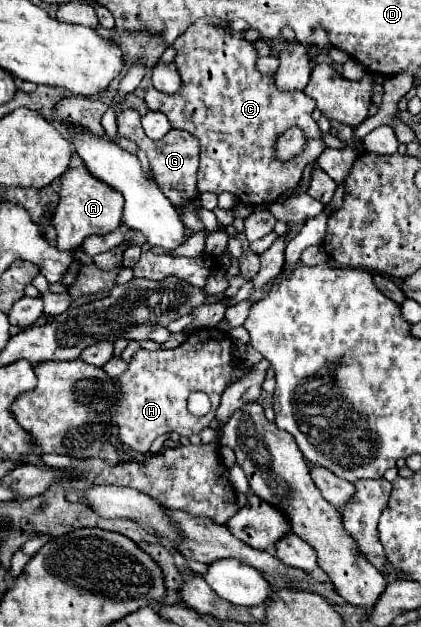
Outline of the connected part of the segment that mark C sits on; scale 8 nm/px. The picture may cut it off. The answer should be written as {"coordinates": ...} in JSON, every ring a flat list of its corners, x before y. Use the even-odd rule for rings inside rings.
{"coordinates":[[214,17,198,19,196,23,190,25,190,29,186,29,172,43,172,47,176,49,174,65,178,67,178,71,182,75,180,91,176,95,166,95,166,93,158,93,156,89,146,89,144,101,148,103,148,109,158,109,158,111,166,113,172,127,184,129,200,139,200,169,198,169,198,191,200,193,230,191,244,205,268,205,268,203,274,203,284,191,298,187,306,165,316,161,318,155,326,149,326,145,320,137,322,133,318,129,318,123,312,119,316,101,312,97,304,95,302,91,298,91,298,93,278,91,272,75,262,75,256,71,258,57,254,53,252,43,242,41,242,33,224,33,224,31,216,29,214,27,216,23,222,25,224,21,214,19],[292,125,298,125,304,131,308,145,292,161,280,163,274,157,274,141,280,131,286,131]]}

